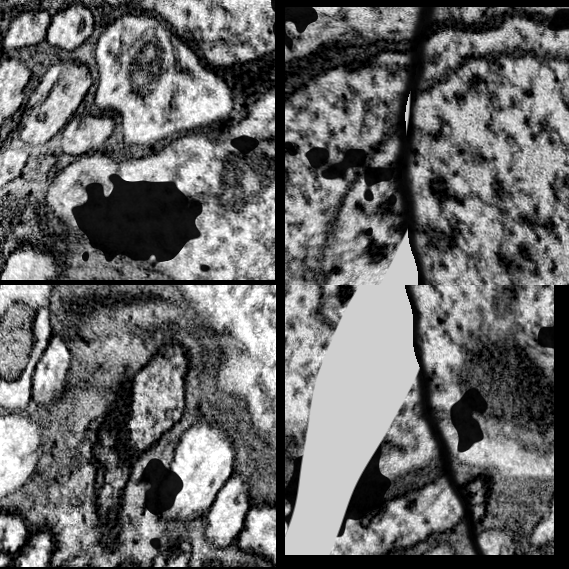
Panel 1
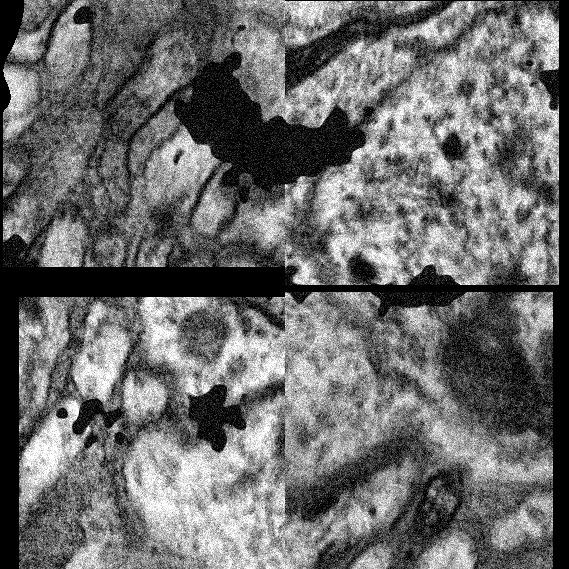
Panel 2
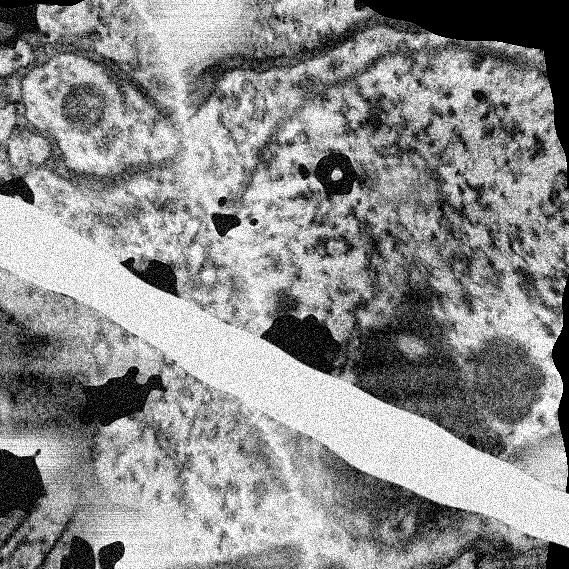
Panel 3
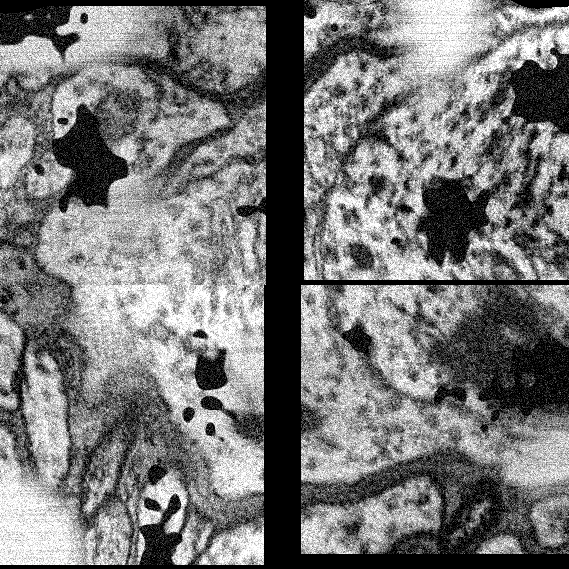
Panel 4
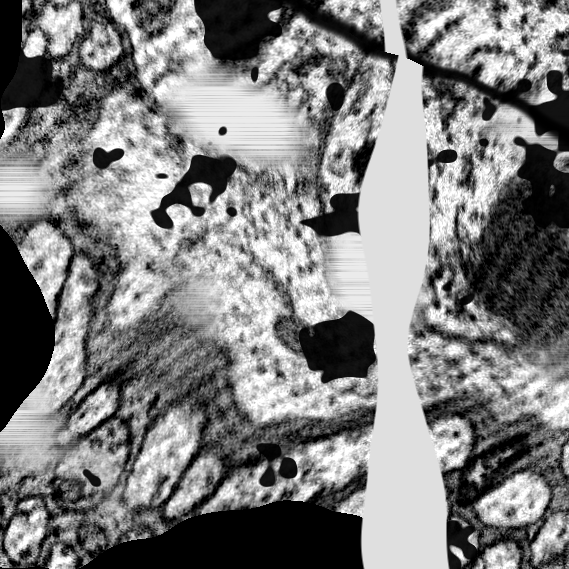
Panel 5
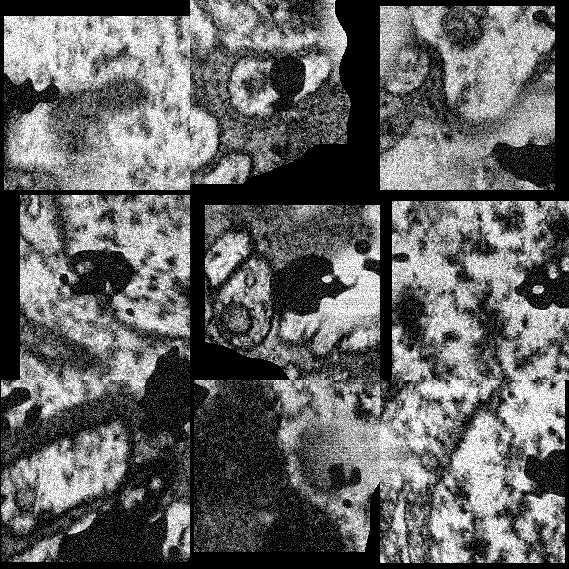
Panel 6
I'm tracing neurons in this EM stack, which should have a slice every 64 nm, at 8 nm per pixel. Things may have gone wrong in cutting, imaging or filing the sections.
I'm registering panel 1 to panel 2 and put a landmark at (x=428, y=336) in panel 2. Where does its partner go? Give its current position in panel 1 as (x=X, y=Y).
(x=443, y=363)

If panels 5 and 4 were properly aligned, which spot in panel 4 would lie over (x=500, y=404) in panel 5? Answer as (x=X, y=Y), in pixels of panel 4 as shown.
(x=453, y=469)

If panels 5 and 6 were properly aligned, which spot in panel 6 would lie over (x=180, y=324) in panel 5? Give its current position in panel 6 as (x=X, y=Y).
(x=95, y=171)

